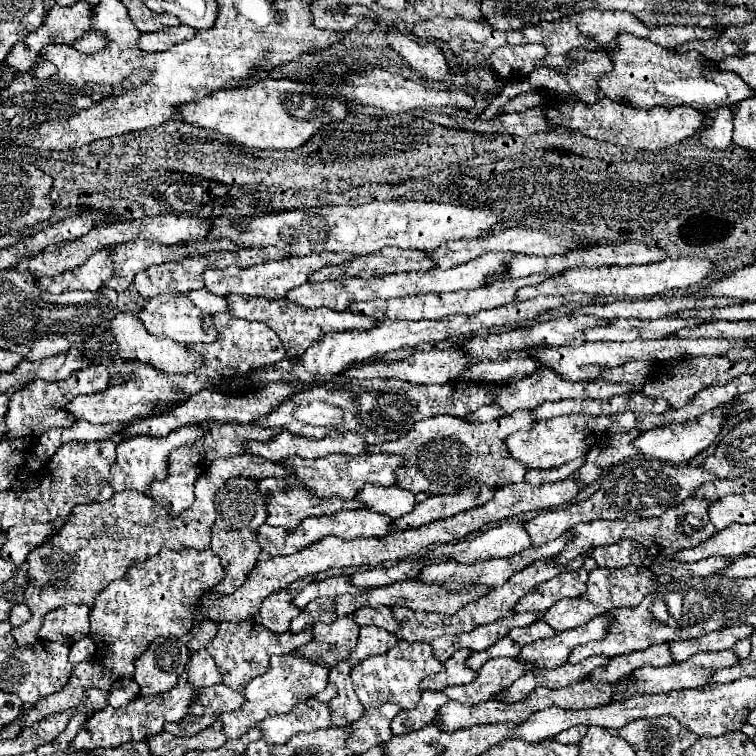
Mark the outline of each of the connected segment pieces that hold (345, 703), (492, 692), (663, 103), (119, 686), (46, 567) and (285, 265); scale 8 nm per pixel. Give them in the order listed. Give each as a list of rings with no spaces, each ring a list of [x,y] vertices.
[[[331,669],[329,681],[335,683],[335,687],[339,689],[339,695],[329,701],[329,707],[333,709],[331,721],[337,727],[345,727],[347,723],[353,723],[355,719],[361,719],[365,715],[365,707],[359,703],[355,691],[353,691],[353,683],[349,677],[335,677],[335,671]]]
[[[497,657],[487,661],[469,685],[445,687],[443,693],[449,699],[465,705],[493,701],[515,679],[519,679],[523,673],[529,673],[529,671],[533,671],[533,667],[527,661],[519,661],[517,657]]]
[[[621,33],[617,37],[617,43],[619,47],[615,55],[613,53],[609,55],[615,69],[599,79],[599,89],[603,91],[605,97],[609,97],[615,103],[639,109],[651,109],[651,107],[671,109],[685,105],[707,113],[721,105],[735,105],[755,95],[755,91],[739,75],[731,71],[719,71],[713,65],[713,61],[705,59],[697,51],[675,53],[629,33]]]
[[[123,677],[113,683],[113,689],[109,691],[107,703],[111,707],[123,707],[123,703],[129,703],[135,697],[139,697],[139,685],[133,679]]]
[[[237,455],[217,459],[209,465],[207,473],[197,479],[197,499],[179,517],[171,517],[169,507],[139,491],[115,493],[105,503],[77,505],[67,523],[45,545],[33,549],[27,557],[29,563],[29,587],[25,591],[25,605],[31,609],[31,619],[15,627],[11,635],[19,647],[33,645],[39,639],[39,629],[47,611],[81,603],[91,607],[93,599],[115,579],[123,579],[131,563],[141,563],[153,557],[161,547],[167,549],[197,549],[209,547],[211,527],[215,521],[215,493],[229,477],[287,477],[293,475],[289,467],[259,459],[257,455]]]
[[[321,253],[321,255],[307,255],[307,257],[289,257],[283,261],[265,261],[255,267],[239,269],[239,267],[227,267],[227,269],[209,269],[203,273],[205,287],[215,295],[251,295],[251,297],[265,297],[265,299],[281,299],[287,295],[289,289],[295,289],[303,283],[307,283],[307,277],[313,271],[319,271],[321,267],[327,267],[329,263],[349,263],[355,255],[343,255],[343,253]]]

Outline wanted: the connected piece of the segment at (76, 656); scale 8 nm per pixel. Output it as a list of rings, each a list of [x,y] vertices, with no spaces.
[[[83,637],[79,639],[75,645],[71,645],[71,653],[69,653],[69,661],[73,665],[81,663],[81,661],[89,661],[93,657],[93,651],[95,651],[95,643],[89,639],[89,637]]]

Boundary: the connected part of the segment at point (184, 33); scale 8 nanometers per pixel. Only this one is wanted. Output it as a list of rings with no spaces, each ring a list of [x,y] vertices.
[[[177,25],[177,27],[171,27],[171,29],[159,29],[159,31],[151,31],[151,33],[143,33],[141,39],[139,39],[139,47],[147,53],[155,53],[155,51],[161,51],[161,49],[167,49],[169,45],[175,45],[179,41],[185,41],[185,39],[191,39],[195,35],[195,31],[187,25]]]

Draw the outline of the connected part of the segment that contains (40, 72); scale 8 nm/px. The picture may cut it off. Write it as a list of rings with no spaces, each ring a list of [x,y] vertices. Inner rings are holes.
[[[41,60],[37,63],[34,76],[38,79],[47,79],[57,73],[57,68],[51,62]]]

